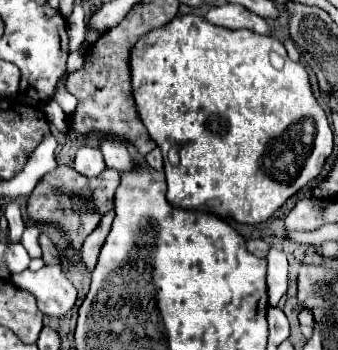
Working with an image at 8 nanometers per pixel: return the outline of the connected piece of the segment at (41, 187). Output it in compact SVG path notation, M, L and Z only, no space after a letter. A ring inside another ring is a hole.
M58 165L54 171L46 173L32 195L28 197L28 217L38 223L56 223L70 239L74 249L80 249L88 233L92 233L102 217L100 207L114 205L114 191L118 187L118 171L106 169L98 177L80 177L74 169L66 165Z

